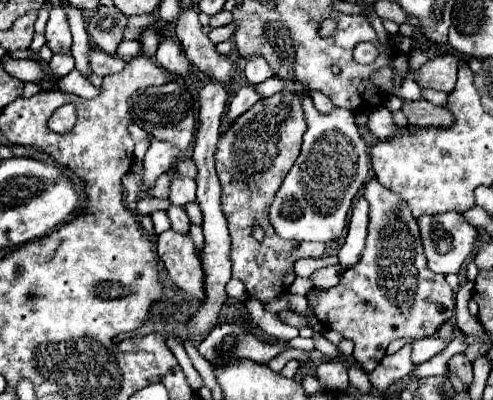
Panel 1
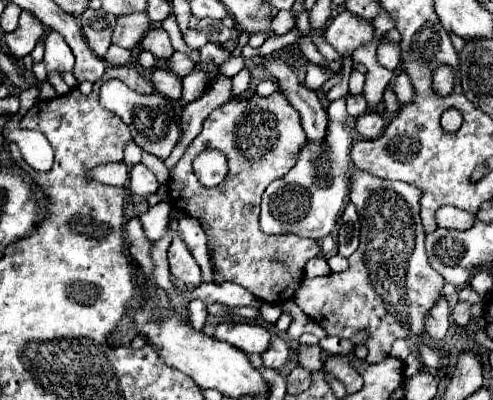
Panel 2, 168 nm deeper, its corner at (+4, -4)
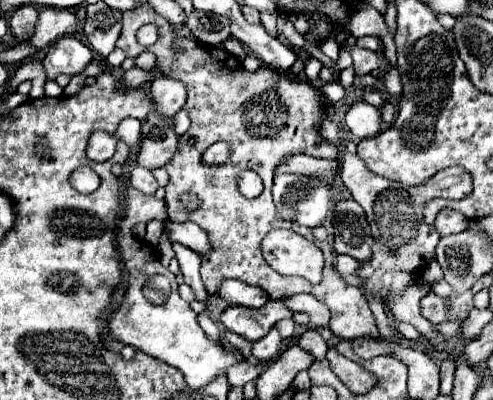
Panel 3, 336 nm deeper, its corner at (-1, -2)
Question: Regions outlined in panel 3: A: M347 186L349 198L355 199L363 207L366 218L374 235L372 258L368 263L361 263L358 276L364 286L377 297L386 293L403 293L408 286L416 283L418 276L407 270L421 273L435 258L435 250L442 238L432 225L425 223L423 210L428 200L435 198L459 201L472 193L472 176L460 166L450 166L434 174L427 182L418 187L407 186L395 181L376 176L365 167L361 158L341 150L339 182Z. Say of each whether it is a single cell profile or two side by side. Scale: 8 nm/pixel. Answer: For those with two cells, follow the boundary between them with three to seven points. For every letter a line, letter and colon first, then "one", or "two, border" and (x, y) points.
A: one

